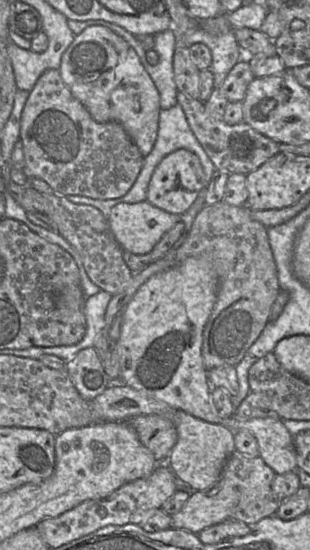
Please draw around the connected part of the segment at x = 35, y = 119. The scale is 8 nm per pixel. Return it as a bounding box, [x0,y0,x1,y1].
[19,70,143,200]

